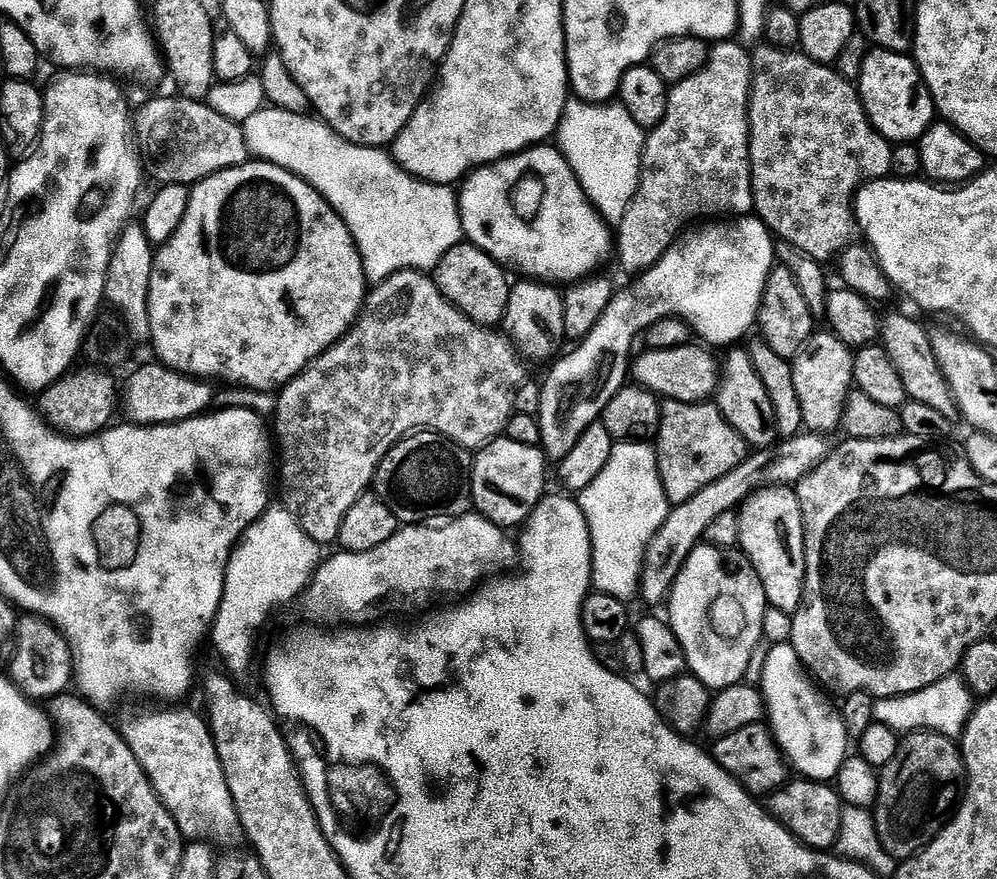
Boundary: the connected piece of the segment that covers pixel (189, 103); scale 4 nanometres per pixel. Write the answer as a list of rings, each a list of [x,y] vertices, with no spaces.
[[[183,98],[177,101],[177,104],[169,103],[166,108],[167,115],[177,116],[180,119],[180,129],[177,130],[176,141],[168,152],[168,161],[156,172],[161,185],[195,186],[222,170],[249,163],[248,143],[241,125],[222,118],[222,114],[215,112],[206,102]]]

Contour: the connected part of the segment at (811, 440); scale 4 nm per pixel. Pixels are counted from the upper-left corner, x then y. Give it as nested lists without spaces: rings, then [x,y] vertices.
[[[801,434],[785,439],[775,449],[776,460],[772,460],[764,468],[764,476],[760,473],[759,455],[749,455],[730,474],[726,474],[704,490],[700,490],[690,501],[675,505],[668,513],[668,518],[662,527],[656,532],[654,538],[649,542],[647,554],[644,558],[644,570],[641,573],[640,592],[648,588],[650,576],[658,580],[662,578],[662,588],[671,588],[677,578],[677,574],[684,567],[689,554],[693,551],[699,541],[707,533],[710,523],[715,518],[726,512],[736,512],[745,498],[761,487],[765,481],[776,486],[792,486],[799,481],[825,455],[825,437],[820,434]]]

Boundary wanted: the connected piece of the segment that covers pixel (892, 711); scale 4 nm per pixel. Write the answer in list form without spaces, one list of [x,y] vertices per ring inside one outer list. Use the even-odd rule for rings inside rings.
[[[959,675],[947,676],[917,692],[905,696],[889,696],[875,701],[875,723],[890,726],[898,734],[909,732],[937,732],[943,736],[960,738],[974,711],[974,693]]]

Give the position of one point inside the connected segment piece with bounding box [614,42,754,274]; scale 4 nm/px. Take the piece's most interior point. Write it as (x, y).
(695, 164)

